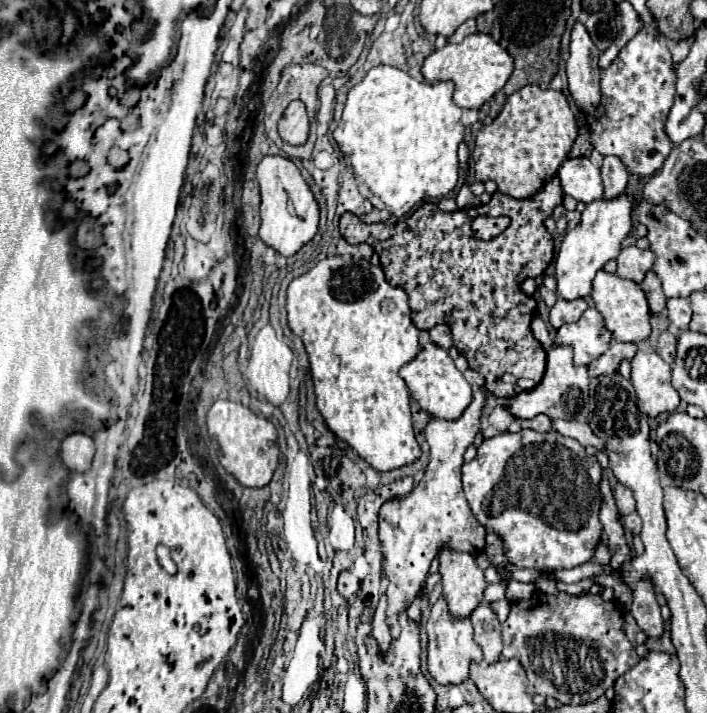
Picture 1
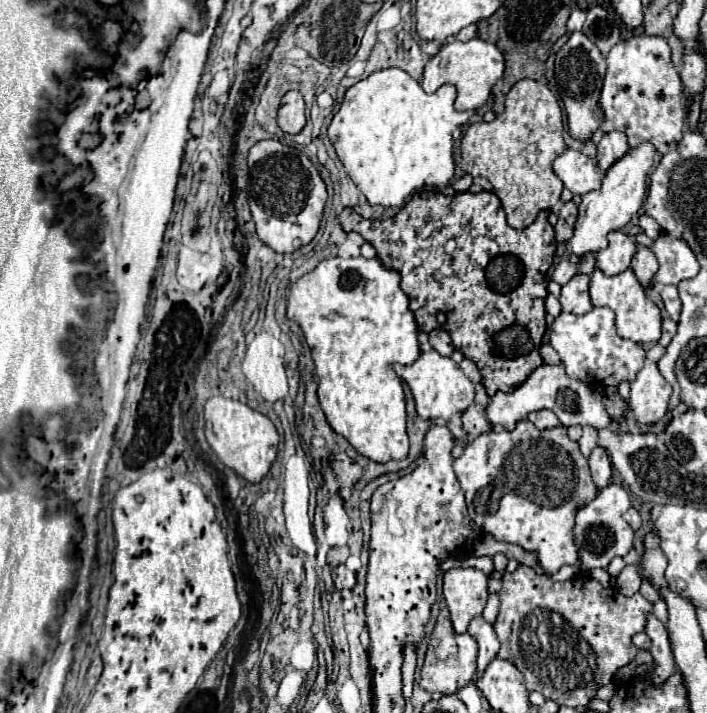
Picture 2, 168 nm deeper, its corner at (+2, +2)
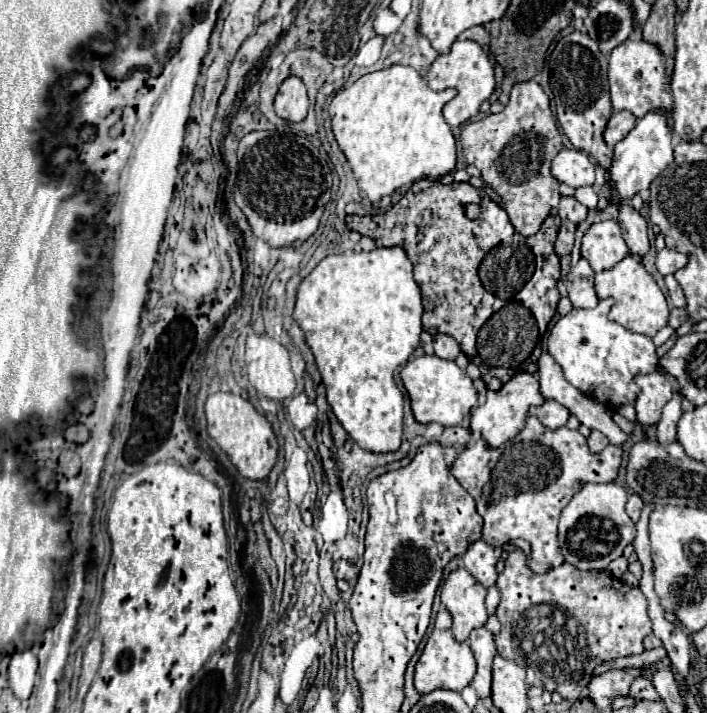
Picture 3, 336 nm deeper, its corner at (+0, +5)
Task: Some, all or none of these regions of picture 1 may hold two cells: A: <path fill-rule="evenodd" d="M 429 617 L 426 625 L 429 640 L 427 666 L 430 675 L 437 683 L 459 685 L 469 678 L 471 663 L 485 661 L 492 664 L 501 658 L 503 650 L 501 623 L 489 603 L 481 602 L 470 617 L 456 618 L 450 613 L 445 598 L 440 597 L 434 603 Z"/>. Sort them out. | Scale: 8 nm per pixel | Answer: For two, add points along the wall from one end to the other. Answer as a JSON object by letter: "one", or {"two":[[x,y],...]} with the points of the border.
{"A":{"two":[[470,617],[472,637],[481,649],[483,660]]}}

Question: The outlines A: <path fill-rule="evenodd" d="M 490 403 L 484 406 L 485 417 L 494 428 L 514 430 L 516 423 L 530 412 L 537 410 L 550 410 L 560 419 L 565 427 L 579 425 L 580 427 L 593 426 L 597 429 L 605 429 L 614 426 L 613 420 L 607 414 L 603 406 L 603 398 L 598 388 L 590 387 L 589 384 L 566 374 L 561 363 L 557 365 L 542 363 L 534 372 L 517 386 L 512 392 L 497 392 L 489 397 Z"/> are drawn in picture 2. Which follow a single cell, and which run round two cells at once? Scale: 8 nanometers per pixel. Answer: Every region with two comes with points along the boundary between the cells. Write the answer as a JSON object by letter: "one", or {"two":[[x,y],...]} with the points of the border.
{"A":"one"}

